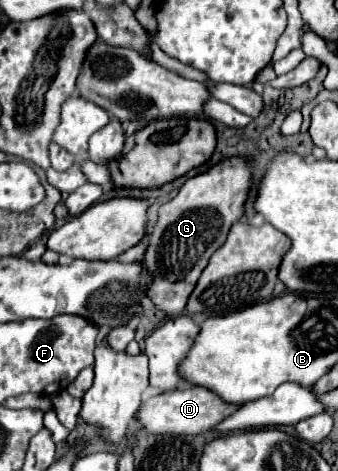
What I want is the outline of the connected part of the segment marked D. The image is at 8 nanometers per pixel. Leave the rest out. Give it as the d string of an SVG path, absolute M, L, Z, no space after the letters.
M189 387L189 389L175 389L175 391L165 391L161 395L151 397L149 401L143 403L141 411L137 413L139 423L143 429L149 433L173 433L173 435L197 435L213 429L219 425L227 415L235 413L237 405L223 401L217 393L205 389L205 387Z

